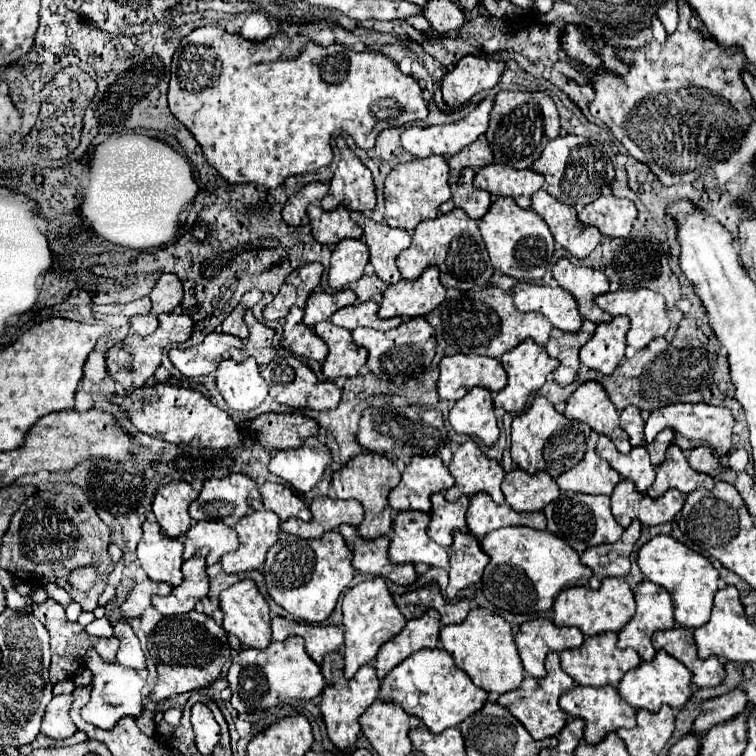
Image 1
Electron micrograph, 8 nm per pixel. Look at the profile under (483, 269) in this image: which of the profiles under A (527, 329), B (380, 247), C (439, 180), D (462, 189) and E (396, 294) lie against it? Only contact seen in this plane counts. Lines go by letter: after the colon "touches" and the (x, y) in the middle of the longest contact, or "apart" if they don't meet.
A: touches (473, 289)
B: touches (400, 253)
C: touches (424, 220)
D: touches (462, 210)
E: touches (422, 273)

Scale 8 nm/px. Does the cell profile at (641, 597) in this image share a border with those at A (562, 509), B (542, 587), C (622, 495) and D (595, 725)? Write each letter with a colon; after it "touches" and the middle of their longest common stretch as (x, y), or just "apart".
A: apart
B: apart
C: apart
D: apart

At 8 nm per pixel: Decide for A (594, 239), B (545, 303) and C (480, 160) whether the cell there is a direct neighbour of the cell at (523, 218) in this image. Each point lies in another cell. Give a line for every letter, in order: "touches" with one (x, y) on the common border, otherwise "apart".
A: touches (546, 224)
B: touches (526, 282)
C: apart

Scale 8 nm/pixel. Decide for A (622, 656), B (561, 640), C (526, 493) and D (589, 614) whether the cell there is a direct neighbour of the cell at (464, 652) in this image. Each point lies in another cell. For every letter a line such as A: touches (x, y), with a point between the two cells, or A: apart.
A: apart
B: touches (518, 653)
C: apart
D: apart

